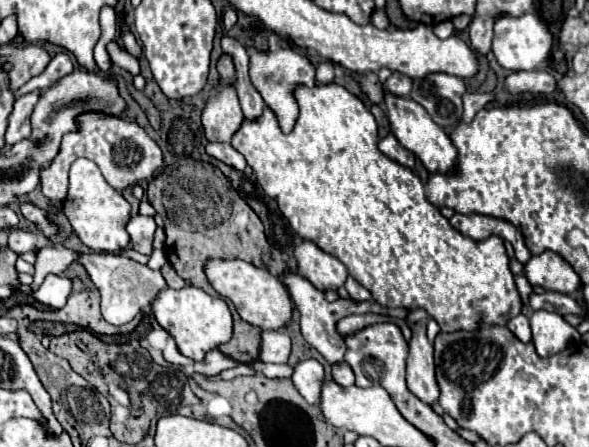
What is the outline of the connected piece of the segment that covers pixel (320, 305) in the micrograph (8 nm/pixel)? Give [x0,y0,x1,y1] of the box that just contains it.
[281,268,409,364]

